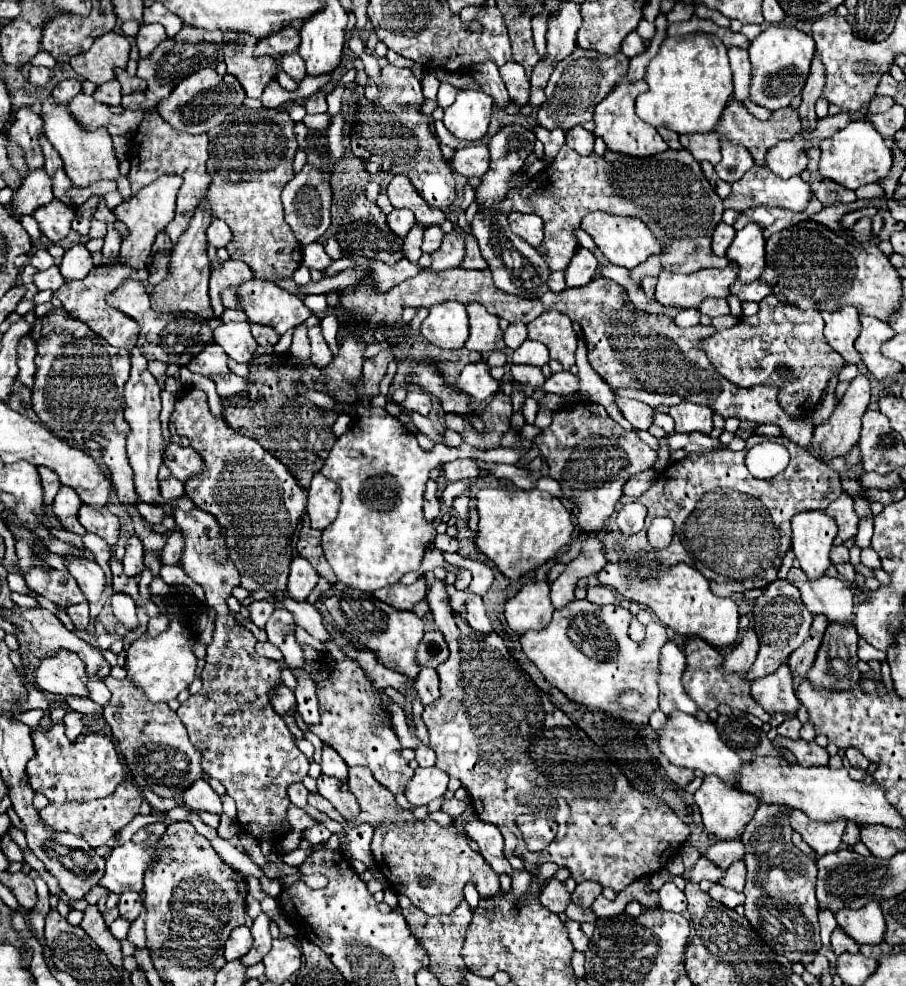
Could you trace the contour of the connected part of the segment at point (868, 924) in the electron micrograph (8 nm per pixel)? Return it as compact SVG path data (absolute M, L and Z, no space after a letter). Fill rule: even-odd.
M867 903L861 909L841 909L835 913L835 919L839 927L855 939L859 945L873 945L883 941L883 931L885 931L885 919L883 913L879 911L877 903Z

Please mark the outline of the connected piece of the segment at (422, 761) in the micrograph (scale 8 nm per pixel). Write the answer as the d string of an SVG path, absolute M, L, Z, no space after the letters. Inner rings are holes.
M421 745L417 751L417 763L421 765L421 767L431 767L431 765L435 765L435 751L431 749L431 747L427 747L427 745Z

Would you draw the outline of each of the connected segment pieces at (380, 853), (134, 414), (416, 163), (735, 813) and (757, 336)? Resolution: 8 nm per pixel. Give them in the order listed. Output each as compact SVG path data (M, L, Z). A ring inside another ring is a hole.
M349 767L349 787L351 787L351 793L355 795L357 803L359 803L359 817L355 819L345 819L349 827L357 827L357 825L363 825L363 823L369 823L375 831L373 835L373 841L371 841L371 853L373 853L373 859L375 859L375 865L377 869L383 873L383 877L389 881L389 887L399 893L399 895L405 895L411 899L411 903L421 909L423 913L427 915L445 915L445 913L451 913L461 901L463 901L463 887L467 881L473 881L479 895L485 899L485 897L495 897L497 891L499 891L499 875L491 869L491 865L483 859L483 855L475 849L471 849L469 845L469 839L455 827L441 827L439 823L435 823L433 819L423 819L419 821L411 809L403 809L397 805L393 793L387 791L387 787L379 785L371 771L367 771L367 767ZM427 875L431 879L431 885L429 887L421 887L419 885L419 877Z
M137 347L129 351L129 357L131 357L131 377L125 385L125 421L131 427L131 435L127 437L127 455L135 471L135 491L143 503L163 505L165 501L159 493L159 481L157 481L157 471L163 463L163 447L165 447L163 435L161 435L161 423L159 423L161 389L155 377L147 369L147 359L141 355Z
M385 65L381 75L383 83L379 87L377 101L367 101L363 97L359 101L359 109L349 121L351 153L363 161L375 161L385 173L409 177L411 185L431 207L447 211L455 201L455 177L443 159L439 141L429 125L429 117L421 113L421 105L425 101L421 81L415 79L411 69L395 65Z
M705 775L701 787L695 791L695 803L701 809L703 825L709 833L717 835L719 839L739 839L745 831L745 825L753 819L759 801L753 795L747 795L743 791L735 791L729 785L725 785L717 775Z
M775 295L765 297L759 303L759 311L753 317L741 317L739 323L731 329L721 329L713 337L701 343L705 355L709 357L711 365L733 385L739 387L755 387L755 385L777 385L779 387L779 405L791 417L809 417L831 375L837 375L845 365L843 357L839 357L823 337L823 319L817 309L799 309L793 305L783 305Z

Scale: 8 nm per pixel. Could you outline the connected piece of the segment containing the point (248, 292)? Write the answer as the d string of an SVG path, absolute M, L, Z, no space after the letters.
M251 279L237 287L237 297L249 323L269 325L279 335L311 317L311 311L297 295L279 289L271 281Z

